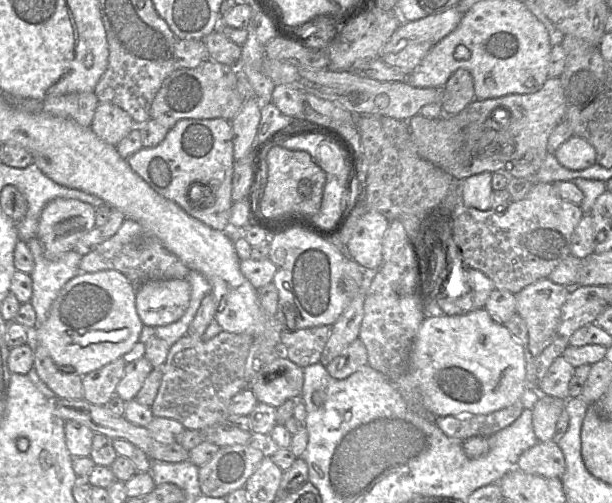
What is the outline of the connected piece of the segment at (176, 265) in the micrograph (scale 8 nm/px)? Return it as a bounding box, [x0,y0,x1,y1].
[79,218,191,289]

